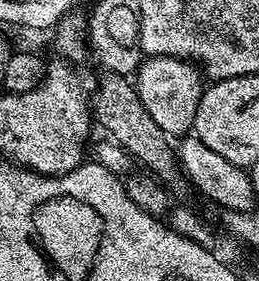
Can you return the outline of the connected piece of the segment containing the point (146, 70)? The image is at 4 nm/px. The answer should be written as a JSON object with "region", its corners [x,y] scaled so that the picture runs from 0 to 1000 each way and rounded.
{"region":[[[595,199],[544,224],[517,270],[548,377],[564,377],[579,420],[656,491],[695,491],[745,466],[749,406],[764,391],[772,338],[788,331],[795,285],[761,231],[691,199]]]}

